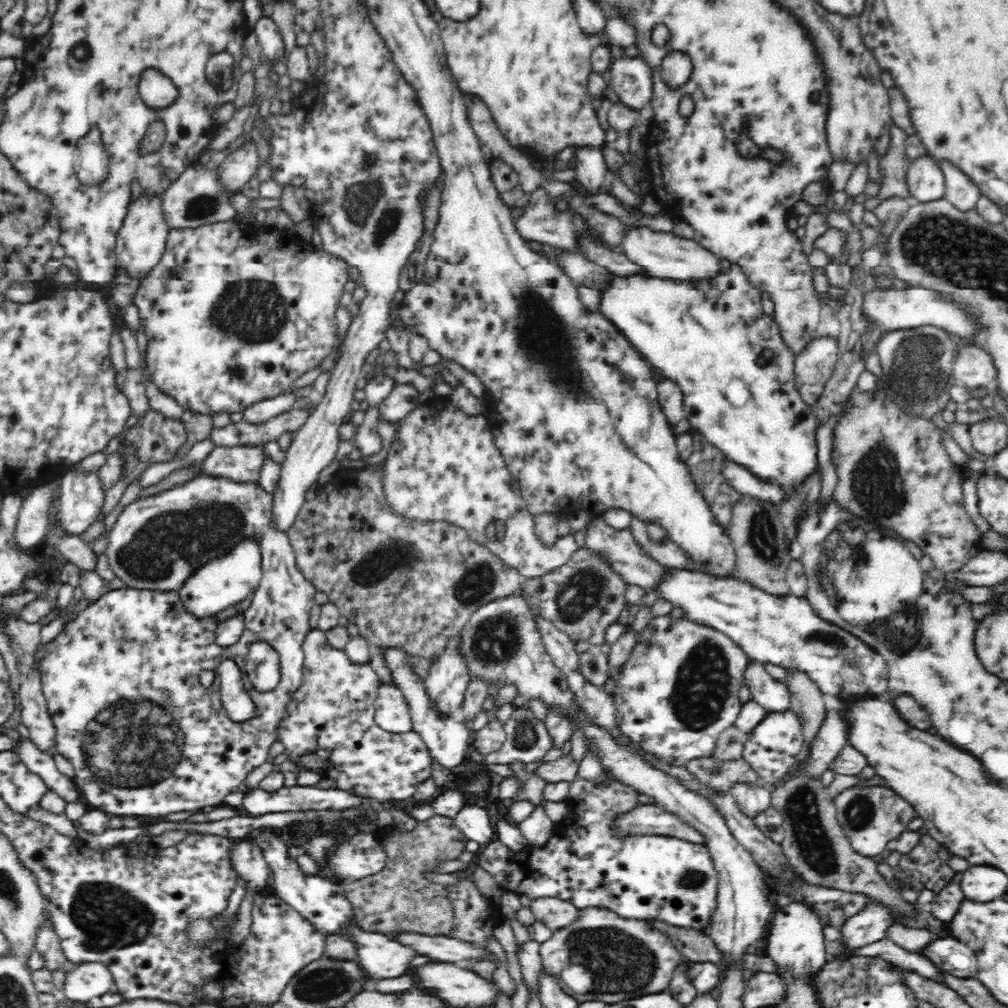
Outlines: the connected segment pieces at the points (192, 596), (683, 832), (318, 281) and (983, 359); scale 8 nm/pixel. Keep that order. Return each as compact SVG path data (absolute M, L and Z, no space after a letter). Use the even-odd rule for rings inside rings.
M246 538L233 546L231 554L202 566L186 579L179 590L182 606L198 619L214 618L224 609L244 600L248 594L255 593L262 576L261 562L258 543L253 538Z
M656 804L641 805L620 816L616 820L616 831L626 833L648 833L657 835L674 835L676 838L686 839L700 845L706 845L706 835L690 825L686 819L666 807Z
M236 221L214 222L198 226L198 228L171 228L166 237L164 252L160 260L139 279L133 306L139 310L141 327L144 336L148 336L146 362L152 381L166 396L172 397L184 410L194 411L206 416L214 416L219 412L242 412L261 400L276 398L290 391L296 378L304 376L306 372L318 368L330 354L336 342L338 323L335 312L338 308L340 297L344 293L344 284L348 279L349 264L326 252L298 252L294 244L280 244L276 234L246 234L242 224Z
M971 344L959 352L950 367L954 378L972 389L986 387L996 376L995 368L987 352Z

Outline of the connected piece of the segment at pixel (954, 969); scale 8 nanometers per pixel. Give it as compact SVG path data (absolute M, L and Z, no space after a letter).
M952 936L933 938L920 950L940 971L963 980L977 978L977 961L971 948Z

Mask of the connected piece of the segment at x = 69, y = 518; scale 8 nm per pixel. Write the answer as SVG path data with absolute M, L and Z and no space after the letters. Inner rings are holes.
M72 465L66 472L57 477L60 482L60 512L58 512L58 523L62 525L64 531L70 534L84 534L104 512L104 502L106 502L106 490L102 488L102 478L98 470L84 472L80 466Z

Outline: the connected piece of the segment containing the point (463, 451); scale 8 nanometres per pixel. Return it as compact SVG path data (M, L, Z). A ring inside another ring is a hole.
M434 397L424 406L410 412L402 421L396 424L395 440L391 444L386 463L384 488L386 498L390 501L392 509L396 513L408 515L410 518L424 519L427 521L446 521L460 526L466 530L469 537L490 550L500 561L509 568L516 570L522 579L538 578L552 572L577 552L578 547L574 538L574 531L585 530L591 521L591 511L576 510L572 520L572 530L565 532L558 540L547 546L536 535L536 523L534 515L528 511L526 501L517 492L514 492L515 481L510 475L503 455L494 447L489 423L484 414L469 416L458 411L451 401L444 398ZM492 522L501 522L504 532L501 537L488 537L488 526Z

